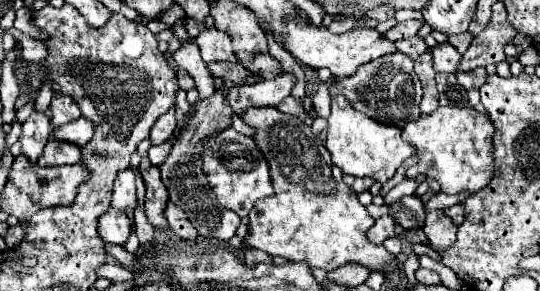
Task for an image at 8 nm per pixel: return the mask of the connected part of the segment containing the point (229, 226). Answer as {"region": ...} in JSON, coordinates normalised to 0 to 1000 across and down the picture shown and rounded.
{"region":[[[396,313],[396,326],[389,326],[381,340],[367,340],[359,354],[359,388],[348,409],[344,443],[333,457],[311,546],[296,574],[300,622],[315,656],[315,691],[344,725],[344,746],[356,759],[356,773],[367,787],[367,801],[381,821],[422,828],[426,814],[433,814],[433,801],[444,773],[444,746],[437,746],[437,732],[415,718],[400,691],[400,670],[393,663],[393,649],[378,608],[378,588],[374,588],[374,519],[378,519],[374,478],[422,443],[430,430],[430,395],[433,395],[433,381],[422,361],[419,326],[407,313]]]}

